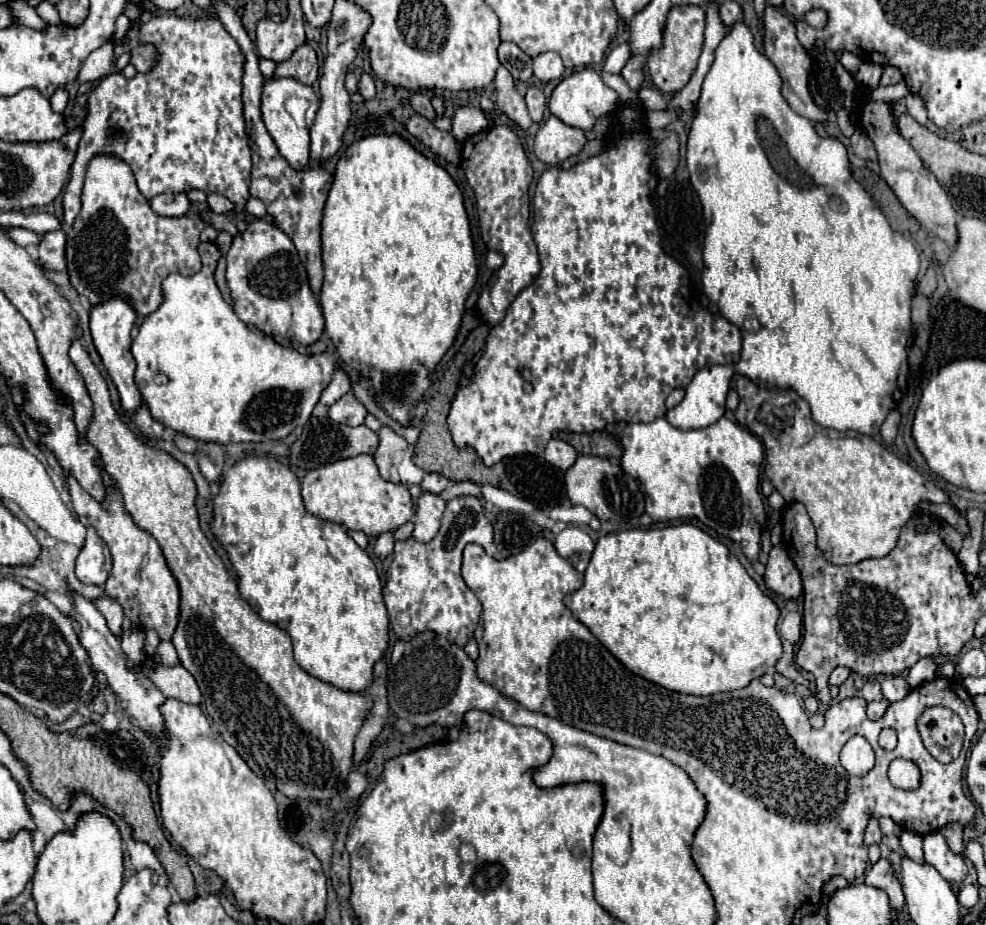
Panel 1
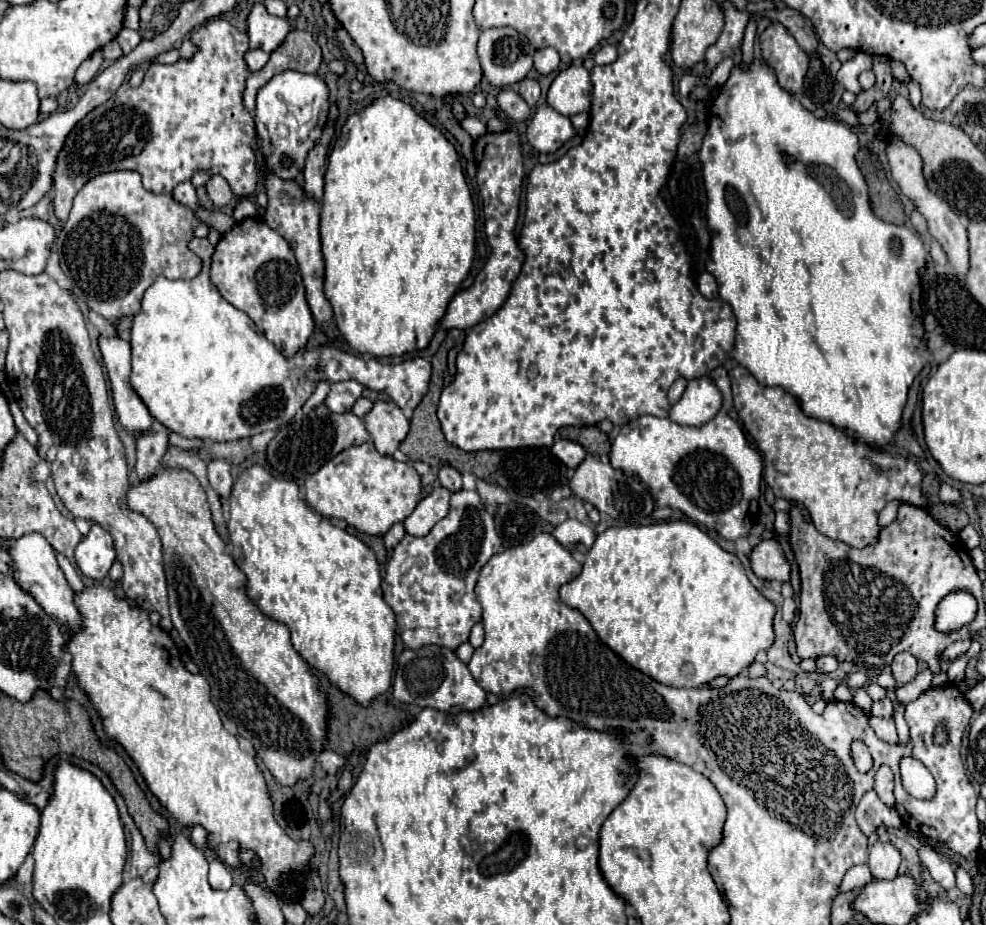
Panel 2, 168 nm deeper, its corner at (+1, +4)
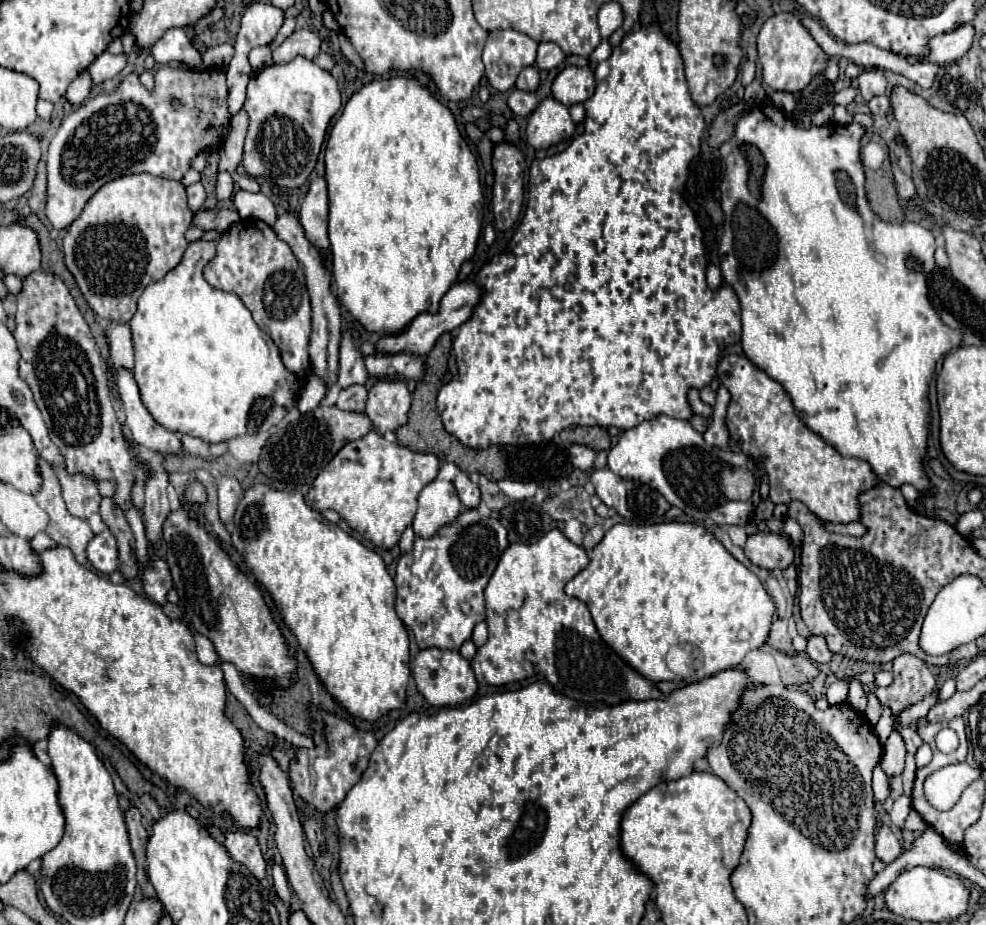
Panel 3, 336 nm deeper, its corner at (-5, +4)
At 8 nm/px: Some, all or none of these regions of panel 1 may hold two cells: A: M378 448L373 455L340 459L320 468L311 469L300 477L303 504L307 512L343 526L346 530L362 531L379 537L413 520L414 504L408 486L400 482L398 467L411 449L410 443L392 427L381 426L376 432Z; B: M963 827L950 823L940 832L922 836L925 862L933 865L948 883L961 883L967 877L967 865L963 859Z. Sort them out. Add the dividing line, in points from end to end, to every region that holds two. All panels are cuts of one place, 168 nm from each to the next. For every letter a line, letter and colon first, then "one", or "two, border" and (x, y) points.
A: two, border (372, 455), (377, 470), (382, 476), (387, 480), (400, 482)
B: two, border (940, 831), (946, 844), (954, 851), (960, 853)

